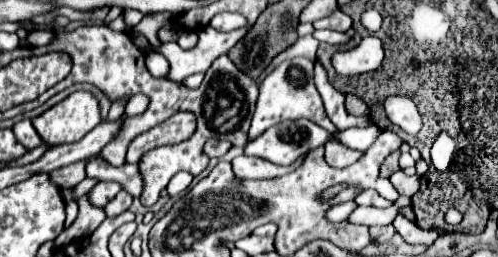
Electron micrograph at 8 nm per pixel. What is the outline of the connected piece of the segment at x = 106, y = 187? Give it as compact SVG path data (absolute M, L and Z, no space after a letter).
M97 183L89 193L89 203L93 207L103 207L105 203L109 203L109 199L113 199L117 193L121 191L119 183Z

